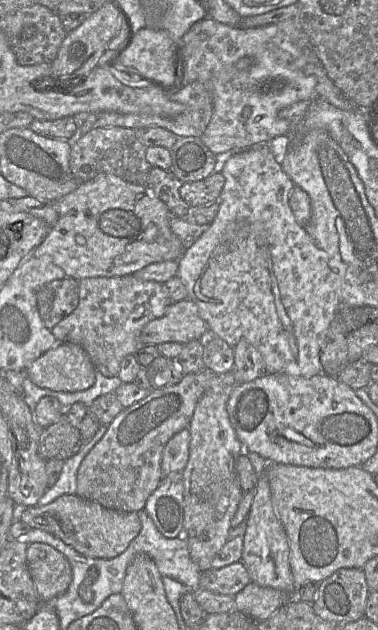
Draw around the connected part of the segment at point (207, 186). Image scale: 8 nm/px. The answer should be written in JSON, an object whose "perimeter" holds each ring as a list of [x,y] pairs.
{"perimeter":[[[215,171],[203,180],[183,183],[180,195],[191,209],[196,209],[218,201],[224,184],[224,175],[220,171]]]}

